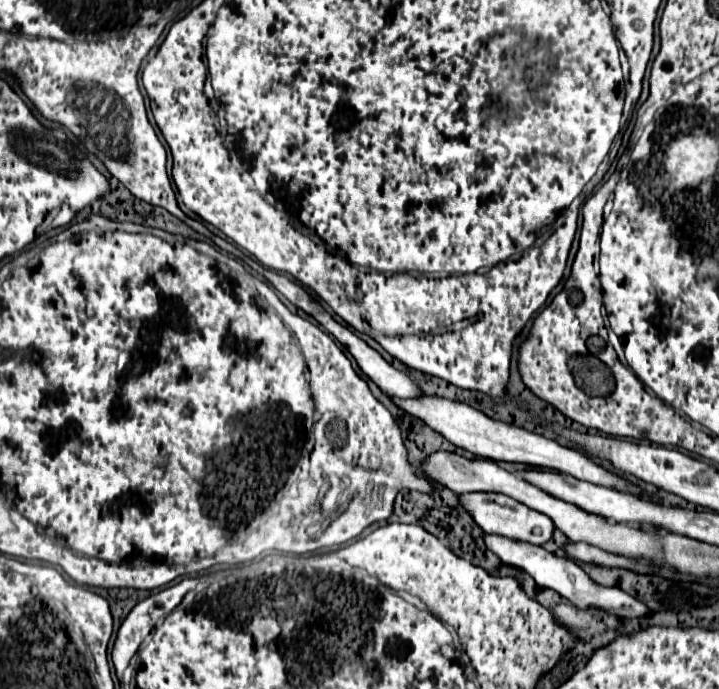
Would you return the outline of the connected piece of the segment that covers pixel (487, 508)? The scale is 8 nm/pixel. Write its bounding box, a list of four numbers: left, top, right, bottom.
[461,492,555,546]

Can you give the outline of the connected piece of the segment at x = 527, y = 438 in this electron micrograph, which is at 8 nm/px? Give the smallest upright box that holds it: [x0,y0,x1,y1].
[393,396,645,496]

